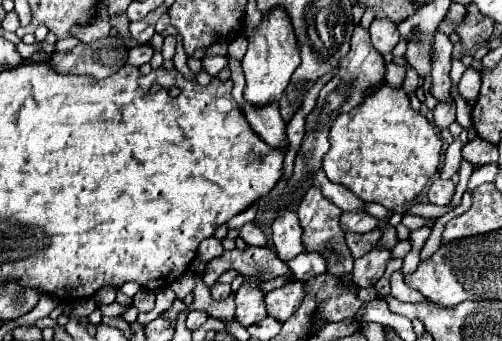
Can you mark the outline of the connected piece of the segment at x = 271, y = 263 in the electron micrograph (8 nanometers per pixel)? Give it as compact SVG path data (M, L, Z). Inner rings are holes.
M248 245L246 249L236 247L232 251L224 251L220 257L208 261L206 271L204 271L204 283L208 287L212 287L216 283L216 279L228 269L236 269L238 273L242 273L246 277L258 275L264 281L278 277L278 275L288 275L288 277L292 275L288 271L288 265L284 261L280 261L274 251L270 251L268 247Z

